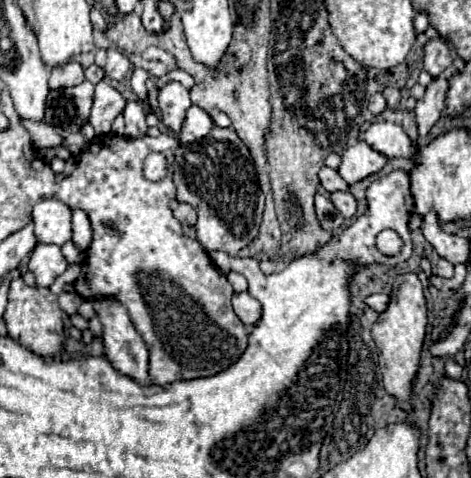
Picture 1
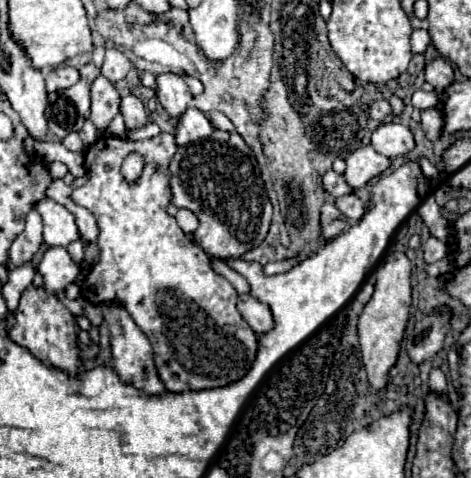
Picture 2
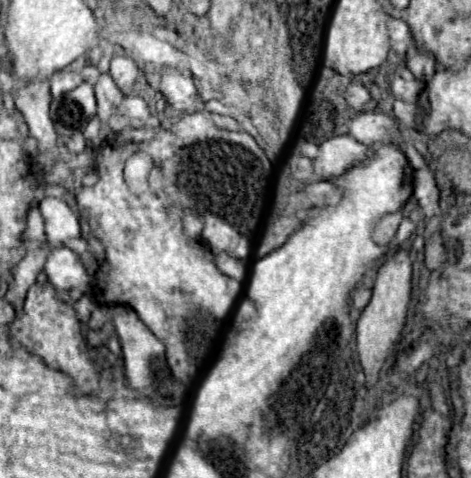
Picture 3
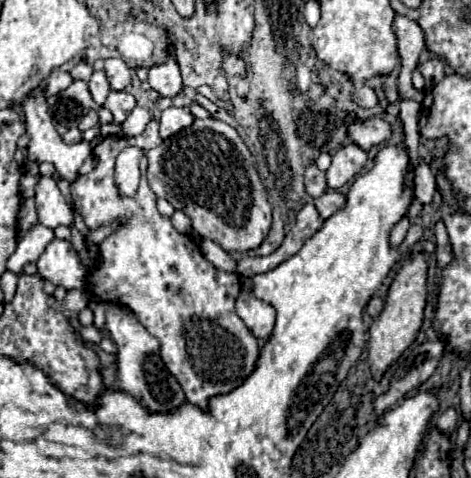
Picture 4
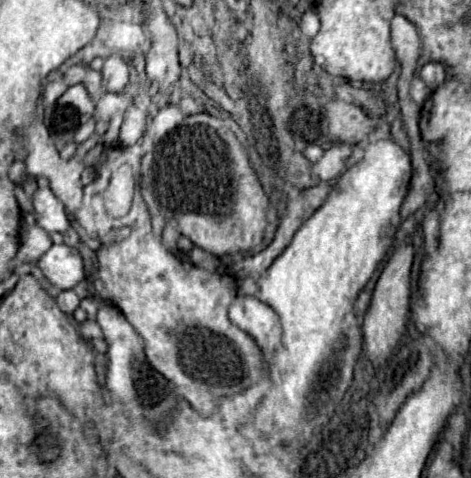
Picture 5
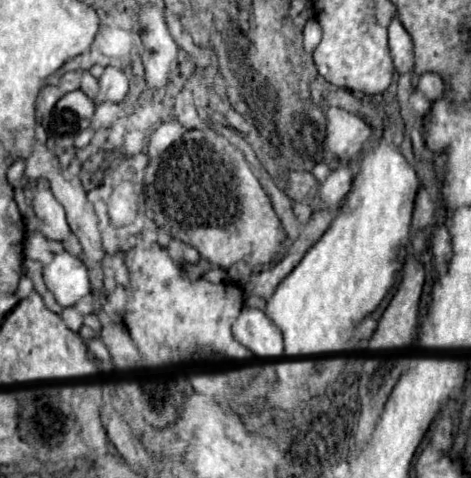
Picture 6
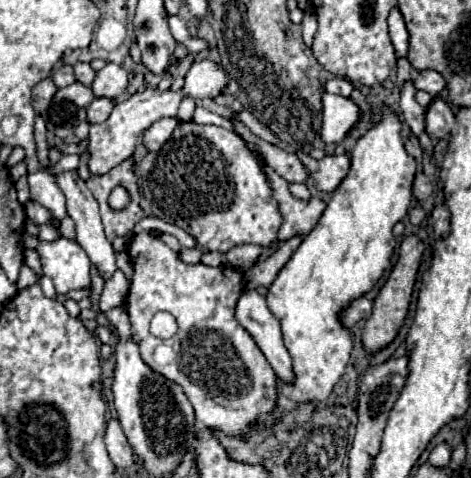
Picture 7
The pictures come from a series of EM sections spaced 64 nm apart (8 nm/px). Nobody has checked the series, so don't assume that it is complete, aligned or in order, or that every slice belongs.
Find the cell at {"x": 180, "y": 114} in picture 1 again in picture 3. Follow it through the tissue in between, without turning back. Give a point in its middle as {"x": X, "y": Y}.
{"x": 179, "y": 89}

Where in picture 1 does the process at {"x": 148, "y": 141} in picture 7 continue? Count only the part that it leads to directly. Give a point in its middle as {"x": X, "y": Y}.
{"x": 199, "y": 125}

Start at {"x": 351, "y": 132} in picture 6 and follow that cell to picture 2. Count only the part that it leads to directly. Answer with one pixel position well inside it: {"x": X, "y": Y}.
{"x": 389, "y": 139}

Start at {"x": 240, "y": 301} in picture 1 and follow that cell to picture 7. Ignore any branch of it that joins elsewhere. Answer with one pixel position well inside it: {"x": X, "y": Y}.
{"x": 252, "y": 312}

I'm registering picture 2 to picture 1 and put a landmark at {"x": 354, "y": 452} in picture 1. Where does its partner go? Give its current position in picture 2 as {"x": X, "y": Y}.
{"x": 334, "y": 448}

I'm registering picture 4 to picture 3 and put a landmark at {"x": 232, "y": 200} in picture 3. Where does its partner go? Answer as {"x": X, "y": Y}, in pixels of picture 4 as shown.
{"x": 216, "y": 189}

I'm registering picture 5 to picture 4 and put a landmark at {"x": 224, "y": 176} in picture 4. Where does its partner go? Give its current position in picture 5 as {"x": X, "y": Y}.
{"x": 215, "y": 173}

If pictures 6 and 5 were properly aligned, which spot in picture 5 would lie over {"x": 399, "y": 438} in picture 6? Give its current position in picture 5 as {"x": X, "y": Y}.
{"x": 409, "y": 451}

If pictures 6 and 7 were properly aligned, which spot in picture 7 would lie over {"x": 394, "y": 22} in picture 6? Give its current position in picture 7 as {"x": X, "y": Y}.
{"x": 393, "y": 16}

